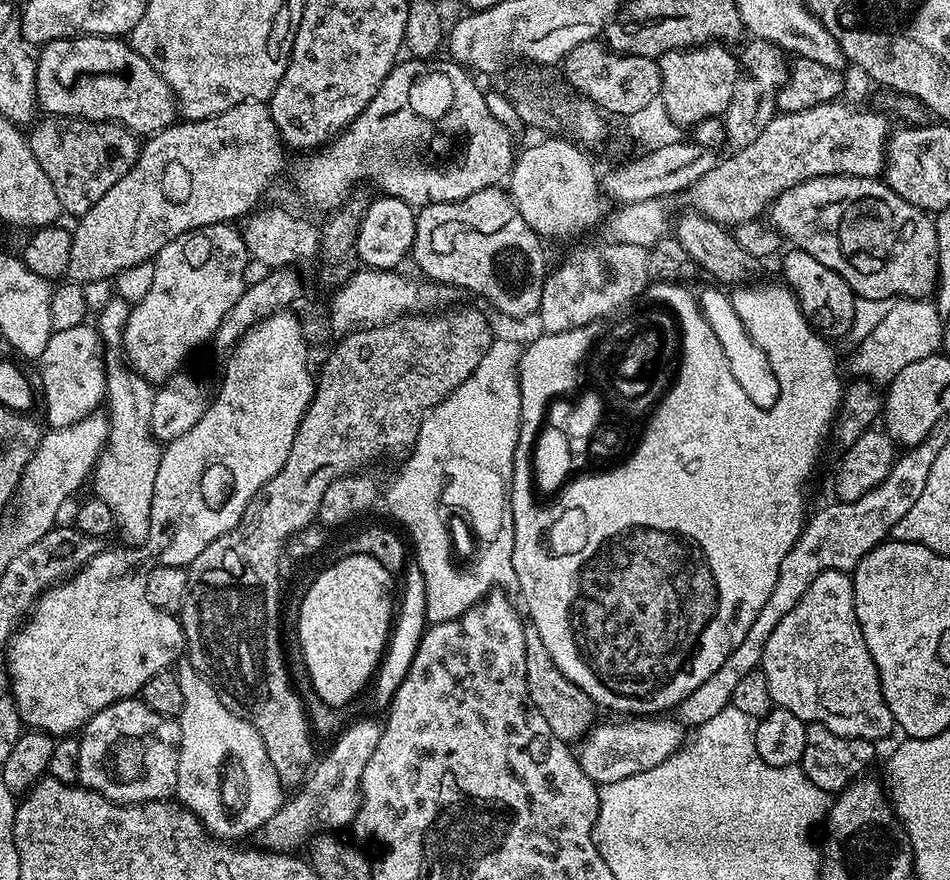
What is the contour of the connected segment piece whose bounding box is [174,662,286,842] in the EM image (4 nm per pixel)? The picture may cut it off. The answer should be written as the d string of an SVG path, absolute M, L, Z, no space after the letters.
M181 663L175 673L178 686L182 686L184 707L178 717L180 753L175 799L206 826L211 825L212 800L220 800L224 807L220 820L228 824L228 829L222 833L225 841L236 842L239 836L259 833L261 826L284 804L286 789L274 766L270 766L270 754L266 754L258 730L254 730L249 720L226 710L220 701L220 692L195 666Z

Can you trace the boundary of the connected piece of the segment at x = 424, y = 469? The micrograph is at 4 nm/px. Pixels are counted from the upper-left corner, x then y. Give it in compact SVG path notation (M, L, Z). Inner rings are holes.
M493 339L490 350L482 354L482 362L462 386L458 386L448 395L442 403L428 413L428 417L422 422L418 430L416 445L407 453L403 461L404 469L392 480L388 488L388 512L401 524L399 527L412 535L412 544L416 547L414 558L420 564L422 578L426 582L426 614L429 625L441 624L447 620L458 618L470 606L484 599L491 591L492 576L467 576L459 567L452 565L452 544L448 541L449 509L444 508L442 502L442 490L430 488L430 460L438 460L438 448L458 448L460 454L480 454L486 458L496 460L496 464L502 462L502 470L506 474L512 474L514 466L514 450L518 446L520 437L520 353L518 346L512 340Z

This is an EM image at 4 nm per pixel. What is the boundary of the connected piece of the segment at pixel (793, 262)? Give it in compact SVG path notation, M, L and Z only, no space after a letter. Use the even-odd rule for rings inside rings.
M792 248L784 256L784 277L783 283L796 293L796 301L800 303L800 309L804 317L813 328L821 333L833 332L841 338L847 337L851 330L851 323L854 322L854 308L857 295L852 287L830 266L822 266L818 258L806 254L800 248Z

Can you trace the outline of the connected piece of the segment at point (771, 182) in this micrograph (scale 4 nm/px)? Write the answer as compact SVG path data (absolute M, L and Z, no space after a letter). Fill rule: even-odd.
M833 102L831 104L823 104L822 106L814 106L810 110L798 110L797 112L782 112L772 117L770 123L762 130L762 134L758 134L758 138L754 138L754 142L750 142L750 146L735 149L729 160L721 159L714 165L705 176L701 176L689 187L686 193L686 199L689 200L691 207L697 212L701 212L706 218L710 218L714 222L725 226L735 226L746 222L747 220L755 220L761 214L760 211L767 209L772 201L778 198L778 194L782 194L786 190L790 190L790 186L798 186L802 182L806 182L815 176L874 176L879 177L886 168L886 140L882 135L876 136L876 124L880 128L884 128L888 124L888 120L884 116L880 116L876 120L876 116L868 108L859 108L856 104L844 104L845 102Z

